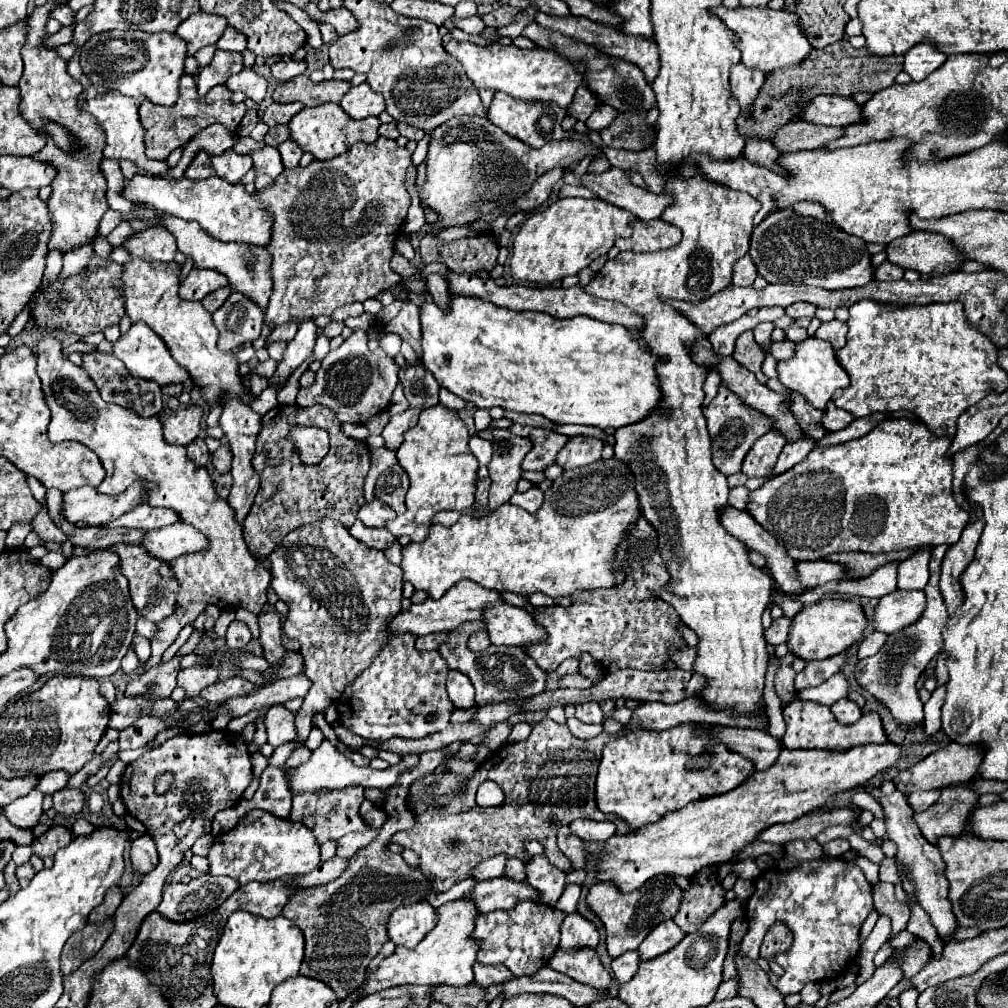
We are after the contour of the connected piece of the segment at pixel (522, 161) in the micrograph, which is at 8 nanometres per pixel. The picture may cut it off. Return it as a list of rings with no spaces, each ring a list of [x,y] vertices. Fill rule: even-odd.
[[[454,117],[432,131],[426,155],[426,181],[418,191],[420,207],[436,211],[436,231],[454,225],[470,225],[478,219],[494,221],[498,215],[512,211],[514,201],[528,193],[540,175],[554,167],[576,165],[584,155],[594,159],[598,149],[598,145],[580,141],[548,143],[534,149],[500,131],[500,127],[488,119]]]

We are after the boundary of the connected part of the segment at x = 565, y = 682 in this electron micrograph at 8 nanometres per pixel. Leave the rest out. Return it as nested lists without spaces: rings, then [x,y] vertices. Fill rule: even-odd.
[[[576,673],[576,675],[567,675],[562,678],[562,681],[560,681],[560,688],[566,687],[574,689],[590,689],[590,687],[594,687],[594,681],[588,679],[588,677],[584,677],[584,675],[580,675],[580,673]]]

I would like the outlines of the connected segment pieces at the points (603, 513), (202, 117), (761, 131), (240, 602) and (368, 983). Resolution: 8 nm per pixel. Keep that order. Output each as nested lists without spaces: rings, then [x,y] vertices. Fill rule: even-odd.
[[[616,457],[598,459],[576,469],[564,469],[564,473],[556,477],[552,487],[544,493],[544,503],[536,513],[528,513],[512,503],[506,503],[486,517],[462,515],[452,527],[432,525],[428,537],[422,543],[408,543],[402,547],[400,567],[404,571],[404,579],[410,581],[416,589],[426,591],[432,599],[440,599],[452,585],[462,579],[476,581],[482,587],[500,593],[544,593],[554,599],[568,597],[574,591],[614,587],[626,579],[624,567],[616,561],[616,549],[642,513],[634,487],[634,473]]]
[[[184,75],[180,79],[180,97],[172,107],[162,107],[162,105],[154,105],[148,101],[142,101],[140,105],[140,123],[144,125],[144,143],[146,143],[146,155],[150,159],[158,159],[164,161],[174,149],[184,147],[196,133],[200,133],[204,127],[220,123],[224,125],[228,131],[236,131],[244,113],[246,113],[246,105],[244,103],[232,103],[230,101],[232,93],[224,87],[224,85],[216,85],[214,89],[210,89],[210,93],[206,97],[198,95],[194,77]]]
[[[848,41],[832,43],[824,49],[814,49],[802,63],[792,67],[780,67],[766,75],[764,85],[758,91],[758,97],[754,101],[754,111],[740,113],[736,119],[736,131],[744,139],[774,139],[776,131],[784,127],[786,123],[800,117],[802,107],[810,101],[810,97],[816,95],[842,95],[852,97],[860,91],[876,93],[880,89],[886,89],[894,85],[894,77],[902,71],[902,57],[890,55],[890,57],[878,57],[870,53],[866,47],[854,49]]]
[[[44,337],[38,343],[38,375],[44,385],[46,403],[52,411],[52,421],[48,427],[52,443],[78,441],[98,455],[102,467],[106,469],[104,481],[96,487],[98,493],[120,495],[134,481],[144,481],[148,491],[144,503],[176,511],[182,523],[196,527],[208,539],[206,549],[180,555],[168,563],[180,585],[176,609],[170,617],[156,623],[158,633],[150,641],[152,655],[146,669],[160,663],[162,653],[174,643],[178,633],[186,625],[192,625],[208,605],[216,605],[220,609],[246,609],[256,615],[262,613],[268,601],[266,591],[270,587],[270,571],[248,551],[242,527],[236,523],[234,509],[226,499],[216,495],[206,467],[196,467],[188,459],[186,447],[168,445],[164,441],[162,423],[158,417],[144,419],[130,409],[104,403],[92,379],[84,375],[84,369],[62,357],[62,347],[54,337]]]
[[[456,899],[438,907],[436,915],[438,915],[438,921],[434,929],[414,949],[396,947],[390,957],[380,961],[374,973],[366,975],[364,983],[358,987],[360,991],[358,999],[390,987],[406,985],[408,981],[422,981],[416,985],[450,985],[450,987],[462,987],[472,983],[474,979],[472,965],[476,961],[476,951],[478,951],[478,943],[470,939],[474,919],[478,917],[474,903],[466,899]]]

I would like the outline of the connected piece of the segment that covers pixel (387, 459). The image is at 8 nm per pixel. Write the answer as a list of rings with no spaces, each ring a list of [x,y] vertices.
[[[386,447],[372,451],[372,467],[370,467],[370,471],[368,471],[366,485],[364,485],[364,497],[366,497],[366,501],[372,501],[372,499],[374,499],[374,483],[376,483],[376,479],[378,479],[378,475],[380,475],[384,469],[392,467],[394,463],[396,463],[396,453],[394,453],[394,451],[390,451],[390,449],[386,449]]]

